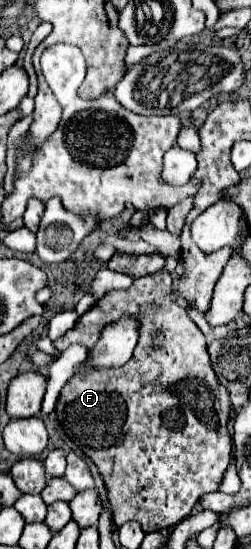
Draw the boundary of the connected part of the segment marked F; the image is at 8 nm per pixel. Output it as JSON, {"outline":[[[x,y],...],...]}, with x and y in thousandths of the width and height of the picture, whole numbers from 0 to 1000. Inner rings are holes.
{"outline":[[[669,494],[542,505],[510,526],[438,530],[430,537],[414,537],[359,566],[343,566],[303,585],[303,592],[271,607],[255,607],[239,617],[215,621],[215,632],[239,643],[287,625],[319,625],[359,639],[375,621],[398,617],[398,607],[430,588],[454,588],[486,577],[542,577],[558,587],[550,607],[558,614],[526,647],[526,654],[542,654],[534,658],[542,665],[526,665],[526,654],[502,665],[454,672],[390,672],[390,668],[351,668],[351,661],[335,661],[303,676],[295,690],[279,690],[247,705],[239,723],[223,730],[223,756],[263,792],[295,807],[311,807],[311,814],[390,851],[414,887],[430,894],[454,956],[478,960],[486,953],[542,945],[582,971],[629,967],[645,960],[693,960],[741,938],[757,938],[765,923],[805,902],[837,894],[869,894],[924,821],[924,800],[908,789],[908,752],[916,752],[908,716],[869,698],[861,679],[829,661],[837,650],[805,603],[749,577],[737,561],[709,559],[693,548],[677,548],[685,515],[693,508]],[[598,548],[629,548],[637,559],[606,563]],[[614,603],[645,603],[653,610],[653,627],[637,636],[606,636],[598,607]]]}

